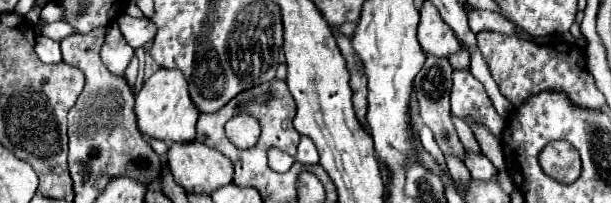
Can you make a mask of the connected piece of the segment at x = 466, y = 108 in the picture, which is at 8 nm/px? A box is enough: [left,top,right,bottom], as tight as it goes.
[451,70,503,138]

